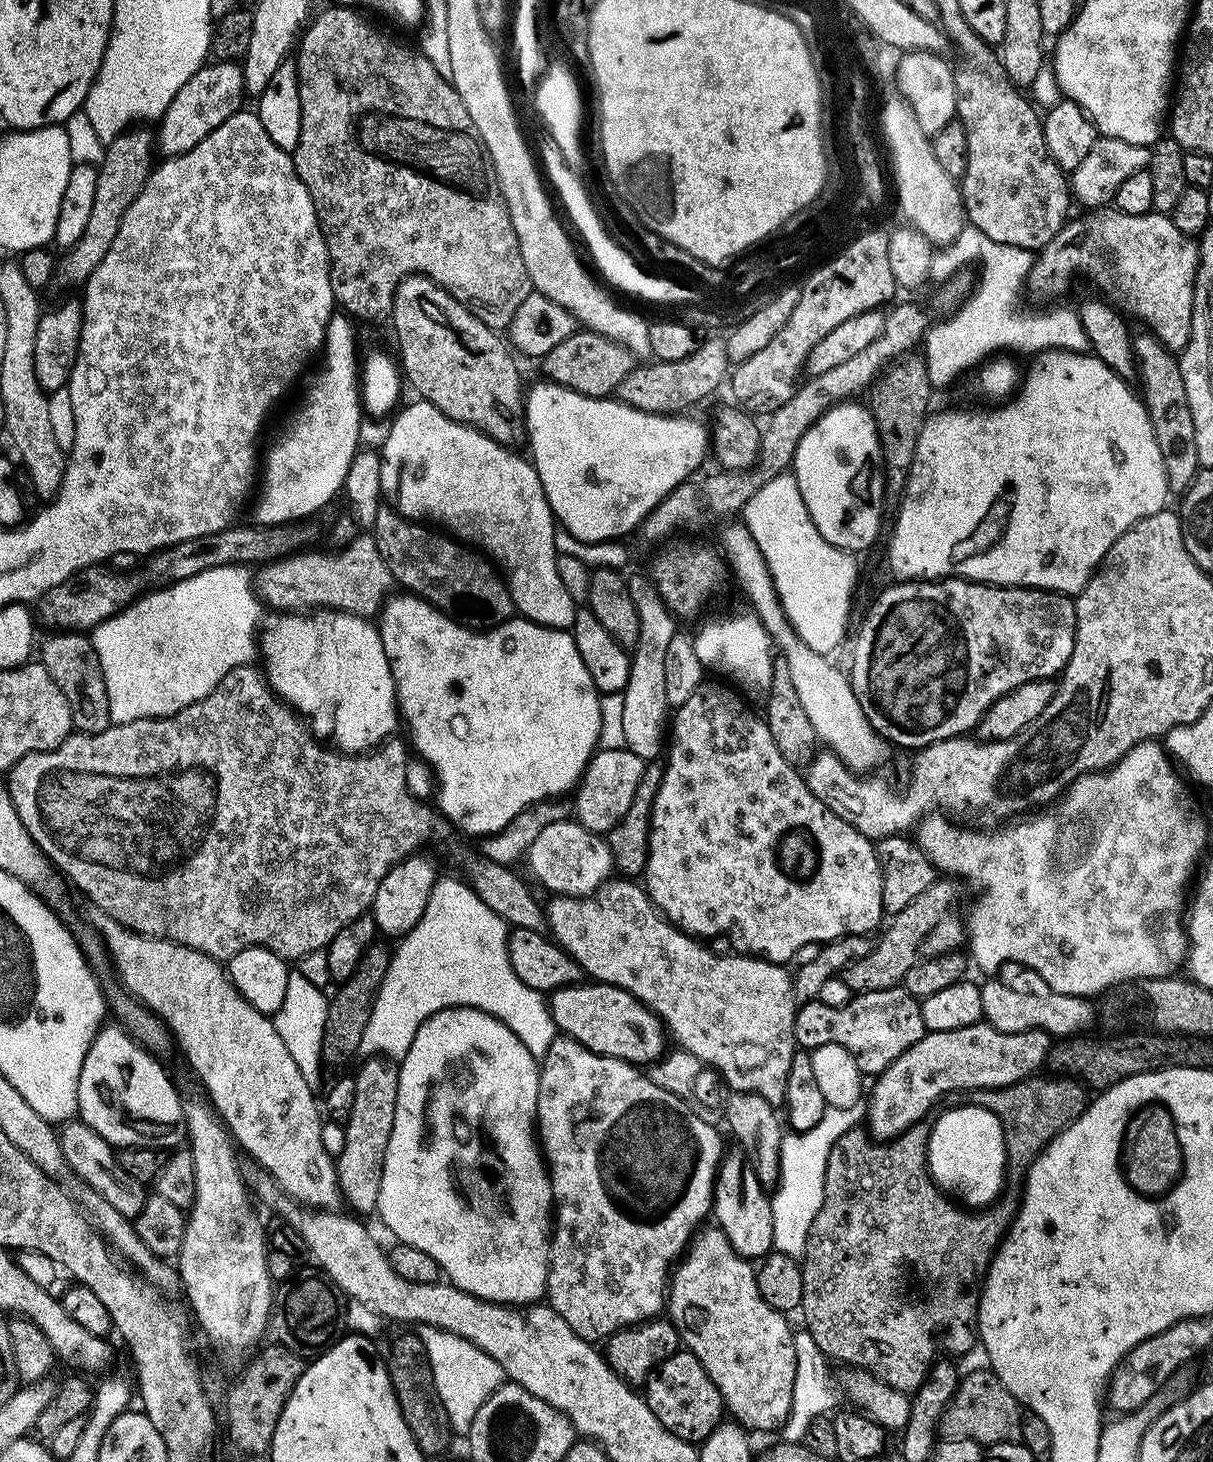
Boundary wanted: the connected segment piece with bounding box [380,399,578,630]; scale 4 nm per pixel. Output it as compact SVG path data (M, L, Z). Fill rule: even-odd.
M417 399L415 403L416 404L408 405L405 403L403 407L391 417L391 420L393 419L392 425L388 428L388 437L385 438L384 448L382 447L382 451L380 452L380 491L383 499L387 501L391 507L395 508L396 511L402 513L407 520L431 522L433 525L447 530L455 539L475 546L485 557L495 561L499 571L502 573L503 579L507 583L508 593L512 595L512 603L515 611L519 613L523 619L533 620L535 624L541 624L547 628L558 628L561 630L571 629L578 611L578 604L577 601L570 598L566 586L562 586L562 578L558 578L557 553L554 544L558 521L556 517L552 515L552 507L546 498L546 494L542 490L542 482L538 478L536 468L532 465L531 459L524 457L523 460L523 458L516 453L519 451L513 450L509 445L500 444L496 440L491 440L485 432L479 432L477 428L471 428L468 424L459 424L450 418L446 418L446 414L442 414L442 410L430 406L425 400Z

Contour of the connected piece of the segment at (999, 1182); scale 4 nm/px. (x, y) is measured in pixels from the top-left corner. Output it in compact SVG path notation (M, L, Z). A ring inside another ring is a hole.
M961 1106L944 1110L928 1136L928 1173L940 1191L972 1210L984 1210L1000 1199L1006 1187L1008 1159L1001 1117L991 1107Z

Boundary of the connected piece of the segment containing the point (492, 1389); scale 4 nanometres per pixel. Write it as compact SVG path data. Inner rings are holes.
M421 1327L418 1335L426 1346L428 1361L434 1370L434 1386L438 1390L438 1398L442 1398L442 1406L446 1406L452 1431L467 1434L470 1422L474 1422L474 1414L482 1410L482 1402L486 1402L486 1398L494 1395L500 1385L505 1383L502 1366L498 1366L498 1362L494 1362L490 1354L478 1350L478 1346L452 1332L443 1332L441 1328Z

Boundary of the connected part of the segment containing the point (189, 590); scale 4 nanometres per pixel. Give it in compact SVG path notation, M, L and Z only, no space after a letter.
M239 564L202 570L185 580L157 587L157 592L149 596L141 595L91 630L90 639L106 678L113 724L172 716L194 702L205 700L230 670L251 665L255 656L257 659L262 601L256 595L253 573L248 572L251 571Z

